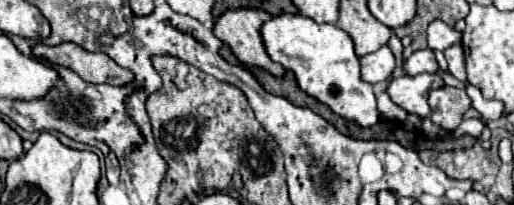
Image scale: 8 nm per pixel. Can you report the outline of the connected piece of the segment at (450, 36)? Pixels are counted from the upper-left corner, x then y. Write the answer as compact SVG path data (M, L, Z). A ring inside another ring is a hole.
M440 19L430 21L426 33L428 33L428 47L430 49L440 49L442 51L442 49L448 49L452 45L458 45L462 41L462 33L456 31L454 27L446 25Z

